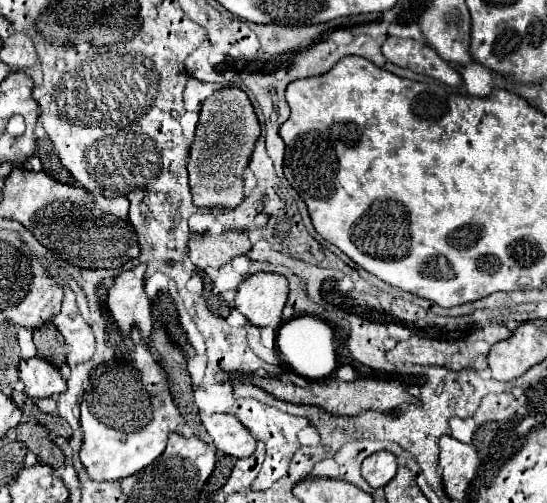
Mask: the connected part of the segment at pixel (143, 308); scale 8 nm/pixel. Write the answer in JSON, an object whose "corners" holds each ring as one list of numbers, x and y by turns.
{"corners":[[138,264,130,270,120,272,108,290,106,304,124,334,130,334,132,328,138,328,148,342,148,336,152,332,152,312,150,300,144,292,144,270,146,264]]}

